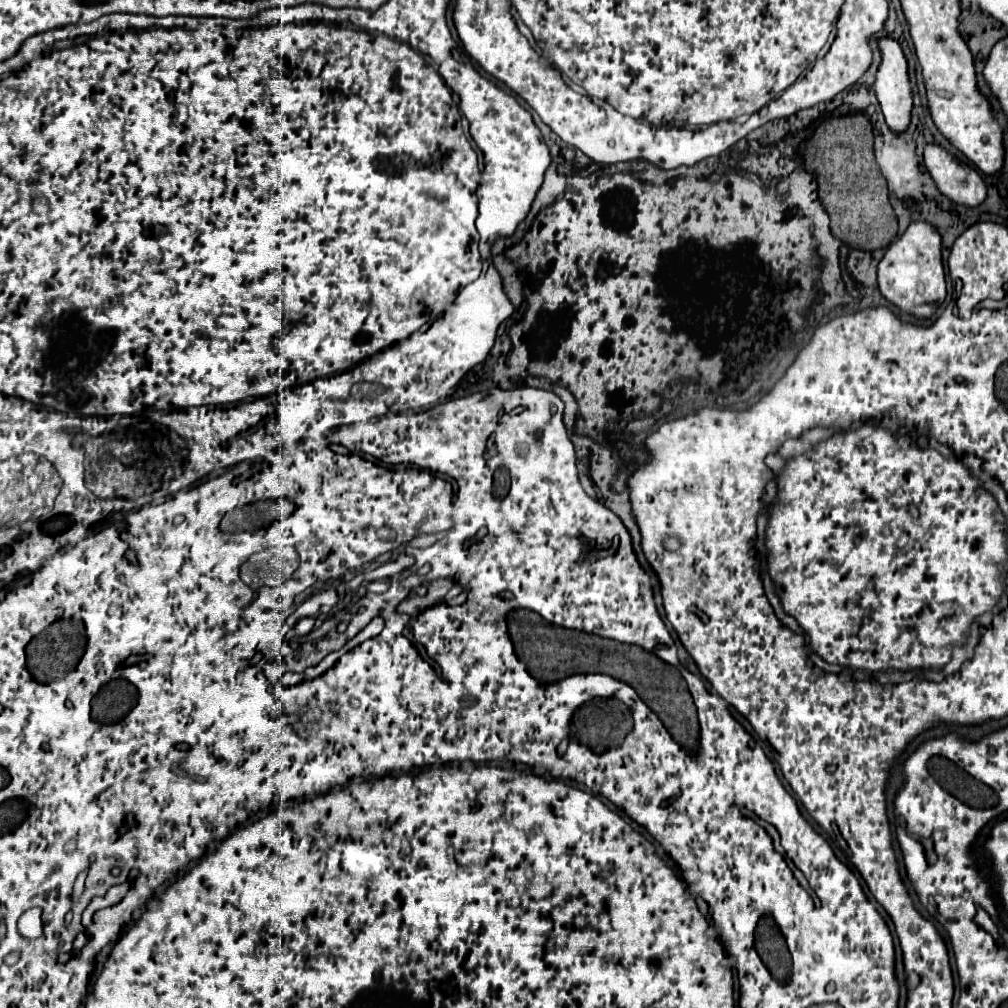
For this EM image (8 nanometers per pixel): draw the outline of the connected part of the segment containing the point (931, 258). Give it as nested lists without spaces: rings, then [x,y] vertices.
[[[913,222],[905,234],[887,248],[877,268],[877,282],[881,294],[901,312],[929,320],[935,314],[937,304],[941,304],[947,296],[941,264],[941,236],[935,228],[927,222]]]

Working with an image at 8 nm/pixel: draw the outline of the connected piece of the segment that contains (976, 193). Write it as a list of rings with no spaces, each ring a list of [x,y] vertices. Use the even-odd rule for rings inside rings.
[[[937,144],[925,146],[925,166],[939,192],[951,202],[975,208],[987,198],[987,184],[981,174],[975,168],[949,156]]]

